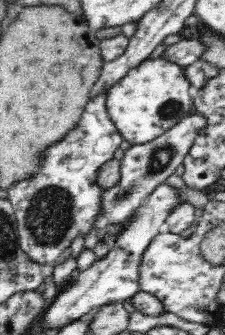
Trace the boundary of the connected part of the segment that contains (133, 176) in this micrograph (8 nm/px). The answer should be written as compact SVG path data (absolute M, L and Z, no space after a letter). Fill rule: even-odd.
M191 112L188 117L180 121L176 128L164 135L140 145L131 145L124 151L120 162L120 179L109 188L102 188L99 197L99 210L93 217L89 232L85 235L84 246L92 248L102 229L110 225L122 225L141 205L144 200L160 185L168 181L176 173L176 169L183 165L183 159L190 151L193 139L198 131L204 130L206 120L199 113Z

